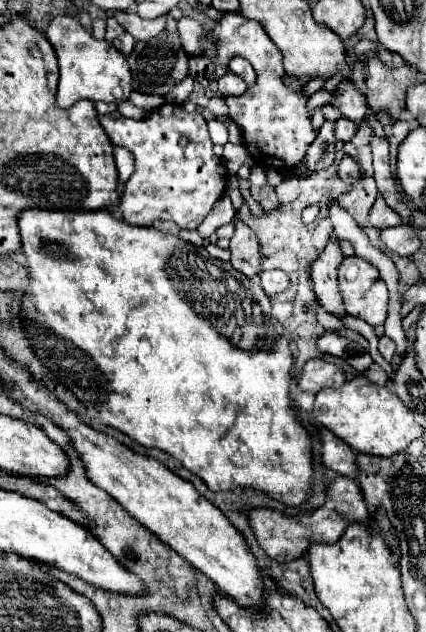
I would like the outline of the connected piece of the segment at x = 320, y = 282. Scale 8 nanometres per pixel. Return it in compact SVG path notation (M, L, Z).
M330 240L330 246L326 246L326 250L312 264L312 282L314 282L316 300L326 312L338 318L346 314L344 304L342 304L342 294L338 288L338 280L336 280L336 270L342 258L344 256L338 248L338 240Z

